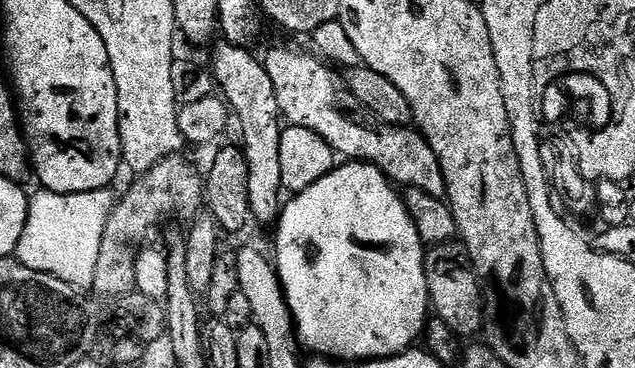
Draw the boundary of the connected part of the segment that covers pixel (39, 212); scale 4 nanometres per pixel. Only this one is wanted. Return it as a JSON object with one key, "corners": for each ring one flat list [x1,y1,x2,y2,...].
{"corners":[[105,188,87,193,38,191,38,194,33,194,30,197,30,210,24,227,24,235,20,235,20,243,16,250,17,261,32,271,50,273,56,279,60,279,63,285,93,286,96,275,96,259,100,259,100,239,104,239,104,227,116,204,116,197,113,197,110,192,109,188]]}

